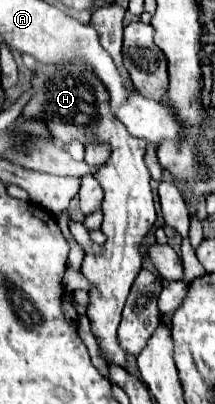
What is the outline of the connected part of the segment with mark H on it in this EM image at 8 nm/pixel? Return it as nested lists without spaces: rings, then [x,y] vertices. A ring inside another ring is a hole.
[[[39,64],[37,72],[31,78],[31,88],[33,88],[33,94],[25,104],[25,108],[21,110],[21,116],[25,120],[35,118],[35,120],[47,122],[47,130],[51,138],[61,140],[63,144],[69,144],[79,138],[83,144],[111,146],[111,158],[105,162],[105,166],[101,166],[95,172],[95,178],[99,180],[105,192],[101,230],[107,236],[107,240],[103,244],[101,254],[85,254],[81,274],[93,286],[89,290],[87,318],[91,322],[91,332],[101,348],[101,356],[107,360],[107,364],[123,366],[123,362],[127,360],[127,354],[119,350],[115,334],[121,320],[123,304],[129,296],[129,288],[141,270],[141,252],[139,252],[141,242],[145,240],[145,236],[149,234],[157,218],[155,206],[153,206],[153,194],[149,186],[151,176],[143,160],[147,142],[127,132],[121,120],[111,112],[107,88],[83,64],[79,66],[77,64],[63,64],[63,66]]]

